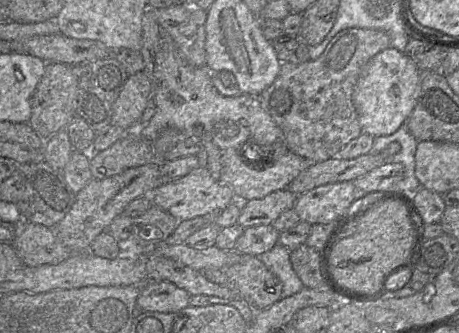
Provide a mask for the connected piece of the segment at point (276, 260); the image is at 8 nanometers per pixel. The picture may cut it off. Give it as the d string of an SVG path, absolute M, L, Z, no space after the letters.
M277 243L258 257L280 281L283 297L291 296L303 289L303 283L292 267L289 249Z

